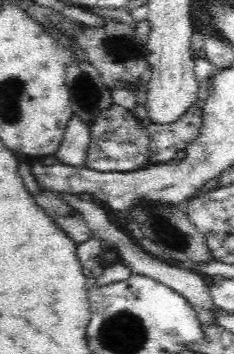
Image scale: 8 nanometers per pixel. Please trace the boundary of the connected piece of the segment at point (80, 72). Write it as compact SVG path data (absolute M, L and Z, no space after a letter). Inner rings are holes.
M74 60L68 64L65 85L70 93L72 112L88 127L102 111L108 110L113 104L111 90L90 62Z

